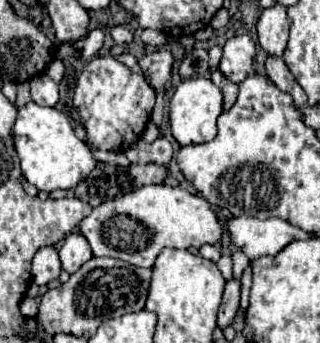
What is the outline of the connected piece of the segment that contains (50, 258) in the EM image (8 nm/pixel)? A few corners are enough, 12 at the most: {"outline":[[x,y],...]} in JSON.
{"outline":[[53,246],[33,256],[33,282],[59,278],[61,264]]}

